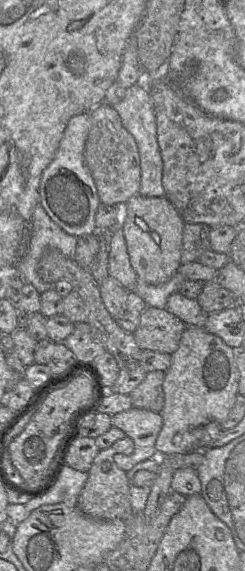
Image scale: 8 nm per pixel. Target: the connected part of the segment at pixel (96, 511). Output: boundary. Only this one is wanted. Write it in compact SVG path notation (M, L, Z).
M126 436L98 452L87 472L87 480L77 499L76 507L83 514L96 520L127 520L134 513L130 503L131 484L127 473L120 469L113 459L115 454L130 455L133 451L134 442Z

